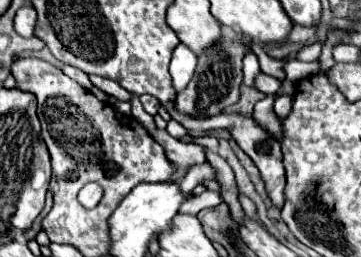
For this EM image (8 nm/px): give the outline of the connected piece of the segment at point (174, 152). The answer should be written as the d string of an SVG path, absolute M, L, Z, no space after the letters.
M136 95L132 97L130 103L132 103L132 115L148 129L150 137L166 149L168 159L174 163L176 173L172 175L172 181L178 181L180 175L186 171L186 167L196 165L196 163L204 163L204 161L206 161L206 147L204 147L204 145L182 143L182 141L170 137L166 129L158 129L156 123L154 123L154 117L148 115L148 113L142 109L142 103L140 103L140 99L138 99Z

